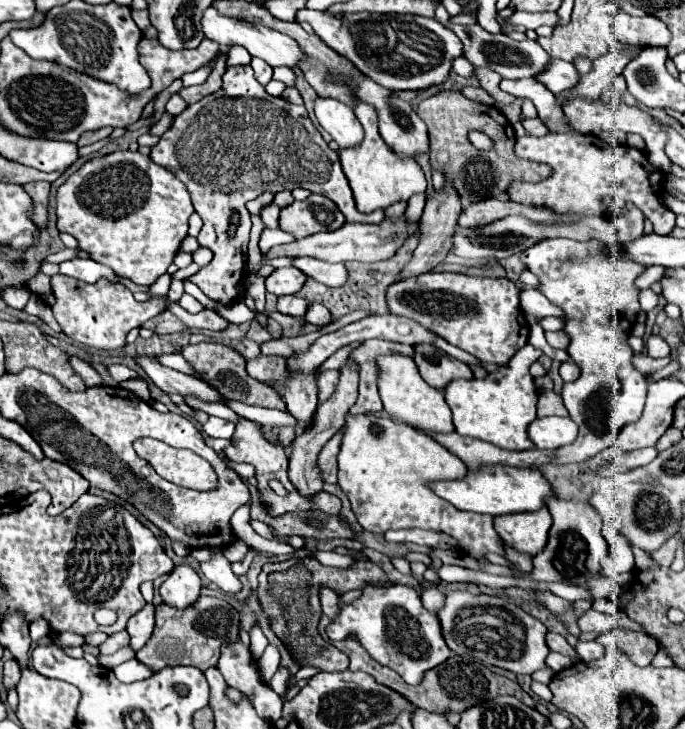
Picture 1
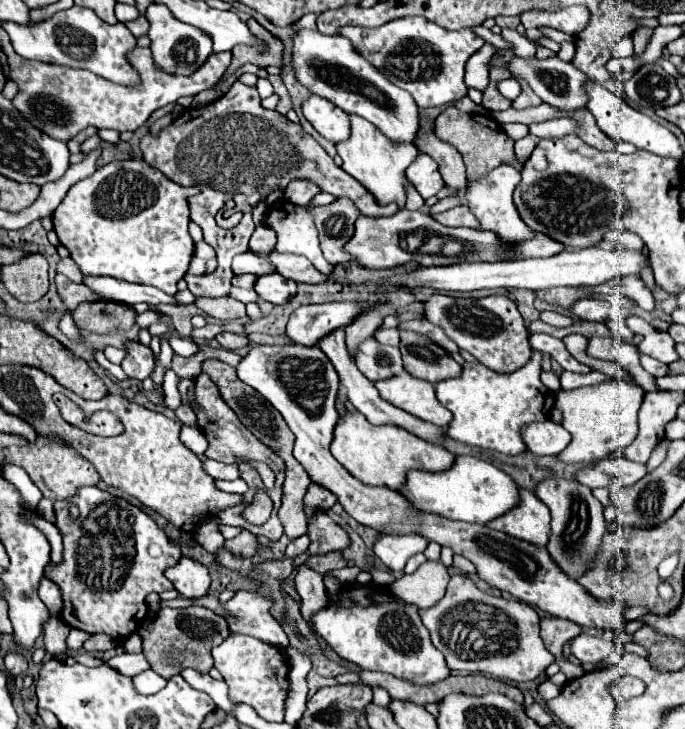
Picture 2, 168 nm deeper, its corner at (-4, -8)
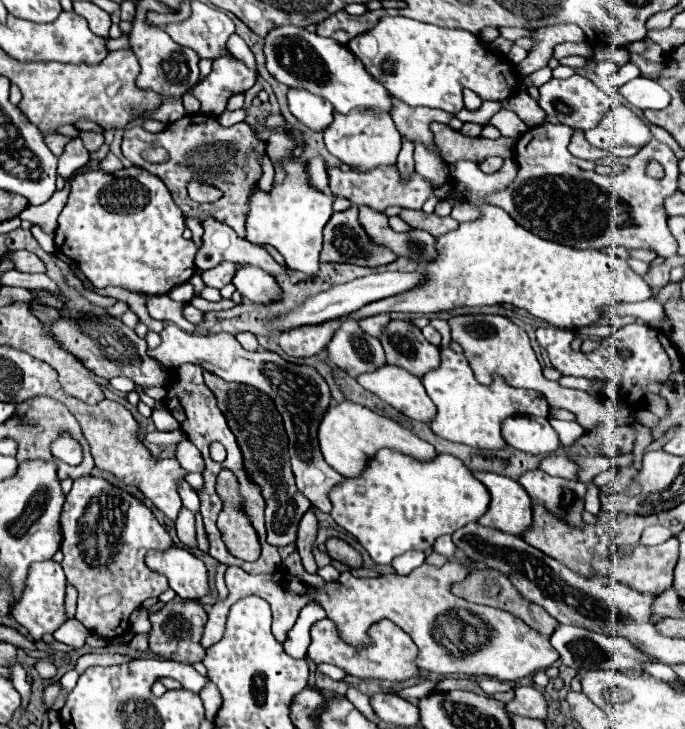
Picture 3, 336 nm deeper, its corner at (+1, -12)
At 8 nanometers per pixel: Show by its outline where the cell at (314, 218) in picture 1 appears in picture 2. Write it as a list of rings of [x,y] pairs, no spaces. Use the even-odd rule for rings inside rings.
[[[339,198],[329,206],[317,206],[315,224],[321,236],[321,248],[331,264],[341,264],[351,260],[343,246],[353,238],[355,220],[359,210],[347,198]]]

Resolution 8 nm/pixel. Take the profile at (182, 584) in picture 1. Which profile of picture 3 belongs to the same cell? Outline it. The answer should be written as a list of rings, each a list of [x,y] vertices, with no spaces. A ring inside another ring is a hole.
[[[172,546],[166,552],[148,552],[146,556],[148,568],[154,572],[160,572],[162,576],[168,578],[170,588],[182,598],[202,598],[210,592],[208,586],[208,570],[202,560],[198,560],[192,552],[186,548]]]

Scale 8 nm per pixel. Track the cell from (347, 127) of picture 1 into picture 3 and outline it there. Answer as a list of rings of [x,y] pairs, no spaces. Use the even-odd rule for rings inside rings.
[[[292,88],[288,92],[288,106],[290,112],[314,132],[322,132],[322,128],[328,128],[328,124],[332,124],[334,120],[332,104],[308,90]]]

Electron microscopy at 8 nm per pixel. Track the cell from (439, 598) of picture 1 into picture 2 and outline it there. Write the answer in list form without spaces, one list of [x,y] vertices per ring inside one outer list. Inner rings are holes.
[[[427,560],[413,574],[405,574],[403,578],[395,580],[389,588],[397,592],[397,596],[405,602],[415,604],[417,608],[429,608],[445,596],[447,584],[449,568],[441,560]]]

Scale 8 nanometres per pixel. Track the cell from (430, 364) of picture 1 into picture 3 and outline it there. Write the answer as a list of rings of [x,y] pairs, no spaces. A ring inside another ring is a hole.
[[[390,320],[380,342],[388,364],[400,366],[418,378],[440,366],[440,348],[426,342],[422,332],[410,326],[408,320]]]

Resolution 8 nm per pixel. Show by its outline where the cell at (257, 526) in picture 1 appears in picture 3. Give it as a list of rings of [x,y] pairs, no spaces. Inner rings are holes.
[[[185,480],[178,482],[178,492],[183,506],[188,508],[194,514],[199,513],[200,500],[198,494]]]

